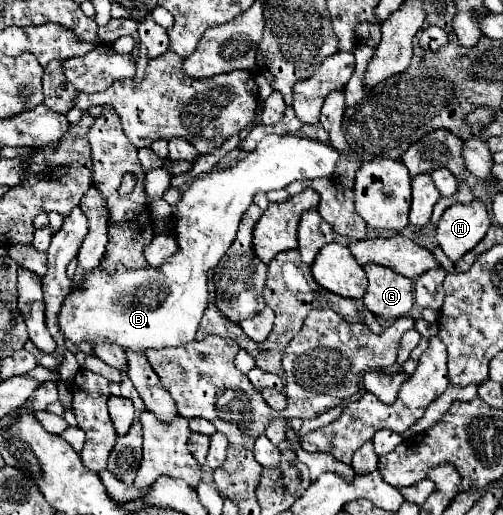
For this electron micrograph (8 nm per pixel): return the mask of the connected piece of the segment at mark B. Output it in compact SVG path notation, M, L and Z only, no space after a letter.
M266 135L254 151L250 151L246 157L242 157L234 167L222 169L222 171L210 171L200 175L190 183L190 187L182 193L182 199L178 203L178 213L172 219L172 229L176 231L174 237L178 241L180 251L166 259L158 269L118 269L114 275L108 275L106 271L92 269L90 273L84 273L84 285L82 291L74 291L66 297L62 303L62 309L58 313L58 323L62 333L72 341L112 341L118 343L122 349L134 349L134 351L146 351L146 349L162 349L162 347L178 347L184 343L194 341L194 335L198 331L200 319L208 307L208 269L216 267L222 255L228 251L236 237L236 229L240 225L242 215L252 205L252 197L260 191L268 193L274 189L284 189L292 181L308 181L308 179L332 179L334 165L342 159L342 153L338 153L330 143L316 141L316 139L304 139L296 135Z

